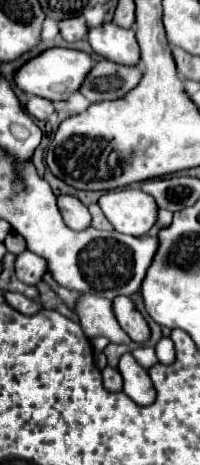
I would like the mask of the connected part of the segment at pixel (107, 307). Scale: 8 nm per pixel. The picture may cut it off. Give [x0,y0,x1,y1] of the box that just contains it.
[76,295,128,345]

